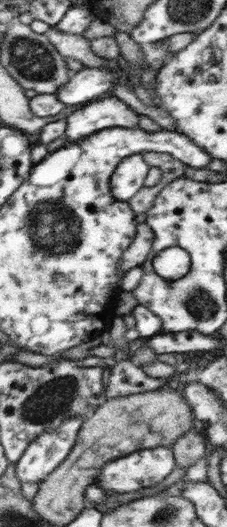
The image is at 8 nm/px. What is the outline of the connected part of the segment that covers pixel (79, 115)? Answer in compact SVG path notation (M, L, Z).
M105 97L85 104L65 118L68 121L68 142L79 142L104 128L137 127L141 117L117 98Z

